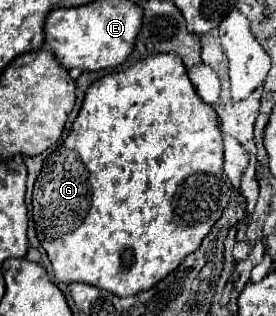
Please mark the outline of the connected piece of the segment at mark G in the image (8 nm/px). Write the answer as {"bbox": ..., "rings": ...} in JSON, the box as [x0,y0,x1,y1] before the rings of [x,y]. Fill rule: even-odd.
{"bbox":[32,54,232,298],"rings":[[[156,54],[156,56],[136,62],[128,70],[108,74],[108,76],[96,80],[86,90],[86,98],[82,102],[78,118],[72,124],[70,136],[44,160],[42,172],[36,180],[34,192],[32,192],[32,218],[34,218],[36,234],[52,262],[56,282],[64,282],[64,284],[84,282],[84,284],[96,286],[100,290],[108,290],[120,298],[128,298],[128,296],[134,296],[138,292],[144,292],[144,290],[156,286],[156,282],[160,282],[164,276],[168,276],[172,270],[176,270],[176,266],[180,266],[180,262],[200,246],[200,242],[208,236],[208,230],[212,230],[212,226],[216,224],[216,220],[220,218],[220,214],[224,212],[224,208],[230,200],[232,184],[230,184],[228,176],[224,174],[222,150],[224,150],[222,132],[216,126],[216,112],[196,94],[190,78],[186,74],[186,68],[180,62],[180,56]]]}

